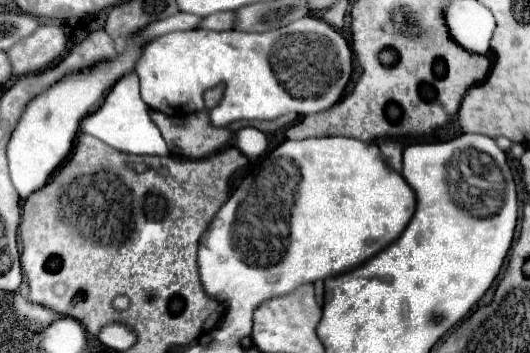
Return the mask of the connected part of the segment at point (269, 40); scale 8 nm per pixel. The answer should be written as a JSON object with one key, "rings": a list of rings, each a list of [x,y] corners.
{"rings":[[[304,17],[290,25],[284,25],[266,33],[244,31],[172,31],[150,41],[138,61],[136,73],[140,77],[140,95],[144,103],[164,115],[184,117],[188,113],[204,109],[204,91],[216,85],[224,85],[220,103],[210,111],[214,127],[226,127],[234,121],[252,119],[276,119],[288,113],[312,115],[330,109],[338,103],[352,77],[354,55],[348,41],[322,17]]]}

